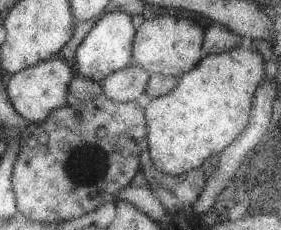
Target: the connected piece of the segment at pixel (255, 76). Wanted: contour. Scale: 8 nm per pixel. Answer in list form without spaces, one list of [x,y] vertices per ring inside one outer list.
[[[235,47],[227,52],[202,57],[199,64],[181,76],[179,84],[169,92],[144,103],[149,162],[161,172],[177,176],[201,167],[210,156],[229,146],[247,126],[249,108],[261,81],[265,78],[265,61],[255,49]]]

